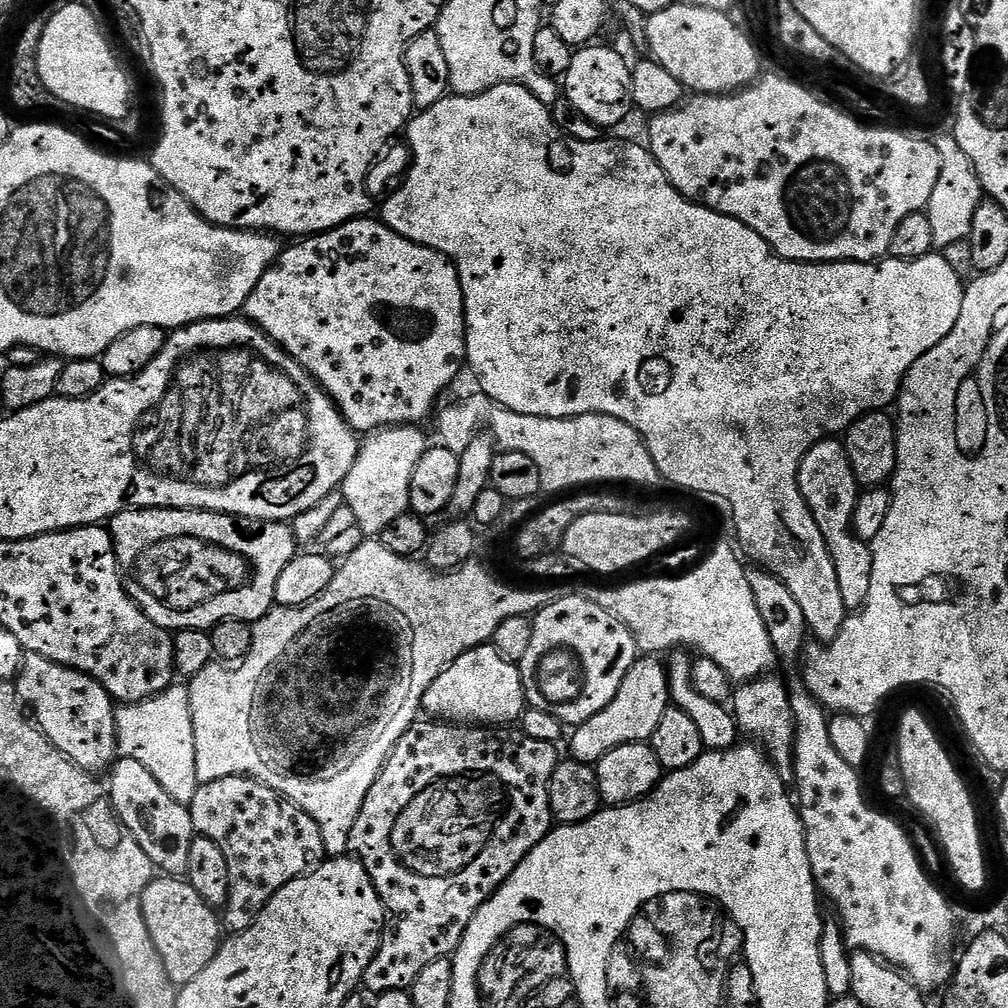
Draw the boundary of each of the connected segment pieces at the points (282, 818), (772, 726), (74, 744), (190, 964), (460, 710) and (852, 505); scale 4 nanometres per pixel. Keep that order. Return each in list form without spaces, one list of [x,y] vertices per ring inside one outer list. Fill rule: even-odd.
[[[231,776],[218,778],[209,784],[201,784],[194,794],[190,805],[192,824],[197,833],[222,846],[222,854],[226,854],[226,862],[230,866],[230,894],[226,911],[222,920],[229,933],[245,932],[260,913],[292,880],[312,872],[326,859],[322,830],[318,830],[318,822],[306,814],[294,802],[290,802],[282,794],[278,794],[268,784],[260,784],[250,776]]]
[[[772,678],[751,680],[739,685],[733,693],[732,713],[736,717],[737,727],[764,749],[776,772],[788,782],[794,778],[793,742],[796,740],[791,695],[780,681],[768,679]]]
[[[29,652],[14,681],[14,691],[25,705],[32,704],[31,715],[44,737],[79,768],[89,774],[100,774],[103,768],[104,771],[111,769],[116,763],[117,705],[97,680],[58,662],[50,662],[50,658],[42,658],[42,654]]]
[[[154,878],[142,894],[142,914],[153,946],[176,986],[190,983],[210,966],[222,943],[222,920],[184,878]]]
[[[491,643],[471,648],[466,654],[462,654],[452,665],[426,690],[422,701],[422,708],[429,717],[439,718],[444,722],[451,722],[461,726],[512,726],[524,715],[526,701],[524,687],[517,665],[511,664]]]
[[[836,438],[819,440],[802,458],[796,481],[814,522],[818,522],[818,530],[822,530],[824,535],[828,553],[834,562],[834,574],[838,574],[838,591],[842,593],[845,609],[862,607],[874,583],[874,562],[871,547],[856,535],[852,526],[862,488],[856,483],[856,475],[850,466],[850,458],[846,458],[843,443]]]

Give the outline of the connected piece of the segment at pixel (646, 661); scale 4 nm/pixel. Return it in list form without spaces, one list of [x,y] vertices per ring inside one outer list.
[[[652,654],[641,655],[630,666],[626,678],[622,678],[622,686],[618,686],[618,694],[614,694],[612,701],[598,710],[594,718],[575,725],[571,759],[595,766],[618,746],[651,741],[654,729],[658,727],[662,714],[666,714],[669,706],[668,669],[665,661]]]

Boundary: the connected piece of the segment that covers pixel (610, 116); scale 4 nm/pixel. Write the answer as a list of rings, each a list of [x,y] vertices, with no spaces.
[[[584,46],[573,51],[570,70],[562,78],[563,95],[574,108],[601,130],[620,124],[628,116],[632,102],[632,70],[629,61],[624,61],[612,48]]]

